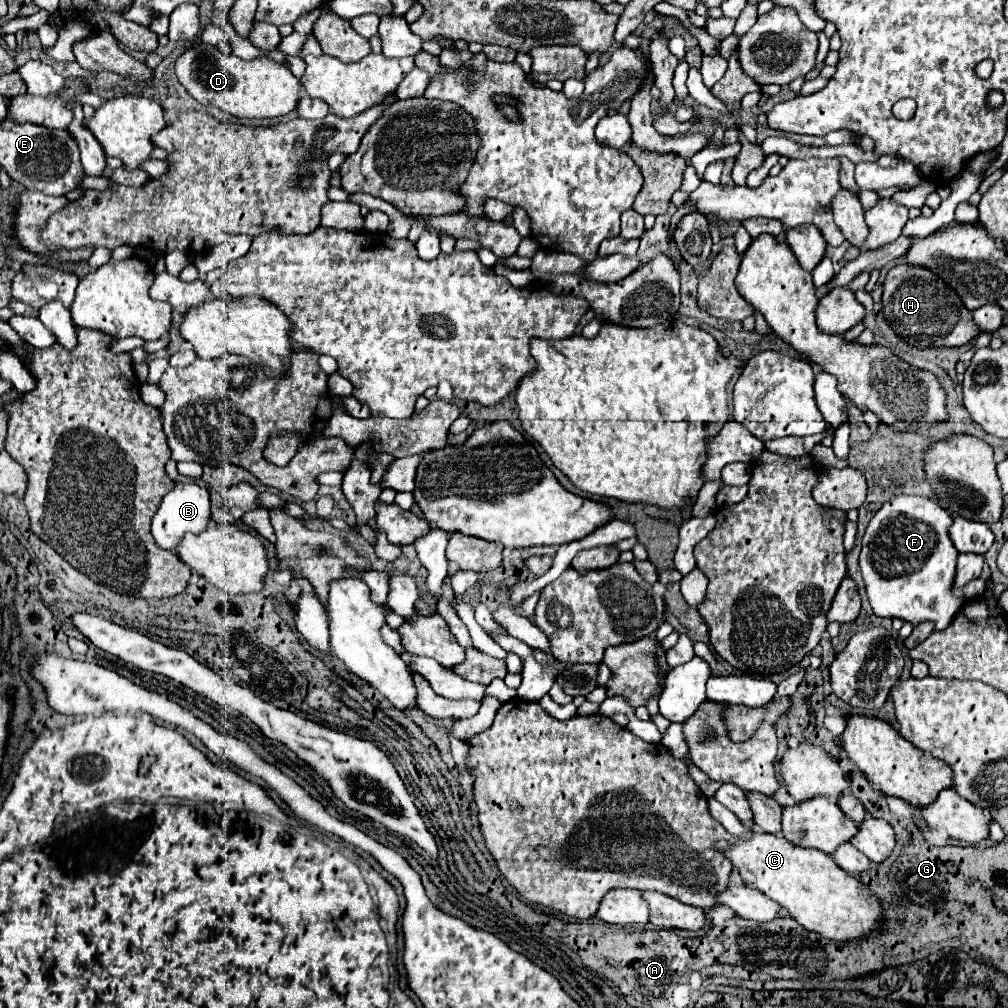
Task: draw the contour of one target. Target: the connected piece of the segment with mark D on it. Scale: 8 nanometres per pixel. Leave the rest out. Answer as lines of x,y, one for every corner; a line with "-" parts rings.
201,40
191,44
177,58
175,74
179,84
183,84
195,100
205,106
219,106
237,118
275,118
289,114
303,96
301,82
285,64
267,60
267,56
253,60
241,60
235,54
225,56
217,46
205,44

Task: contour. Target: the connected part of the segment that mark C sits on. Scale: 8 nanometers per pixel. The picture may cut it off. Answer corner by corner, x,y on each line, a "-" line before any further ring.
751,832
751,838
735,838
733,842
719,840
715,844
715,848
739,870
741,880
747,886
761,890
785,908
801,926
819,932
829,940
853,940
877,928
877,922
883,916
879,900
865,884
857,882
855,876
841,870
829,854
799,848
781,834

